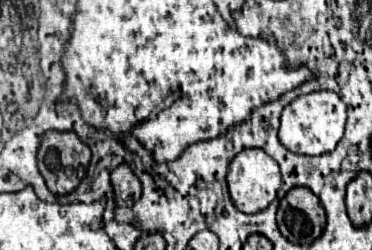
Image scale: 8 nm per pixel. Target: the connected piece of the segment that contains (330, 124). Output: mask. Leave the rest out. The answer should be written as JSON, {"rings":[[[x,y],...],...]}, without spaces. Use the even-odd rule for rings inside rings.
{"rings":[[[319,90],[311,94],[297,96],[289,106],[283,108],[281,116],[281,144],[297,154],[319,156],[335,150],[337,142],[343,138],[343,128],[347,122],[347,106],[331,90]]]}

